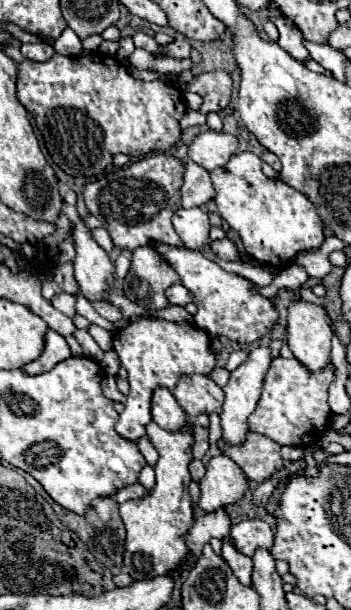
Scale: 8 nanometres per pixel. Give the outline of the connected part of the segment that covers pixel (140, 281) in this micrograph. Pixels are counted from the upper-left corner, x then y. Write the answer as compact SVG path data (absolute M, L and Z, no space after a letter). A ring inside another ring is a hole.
M136 248L132 266L124 278L124 294L144 308L164 308L168 300L164 290L178 282L176 270L156 252L156 248Z

